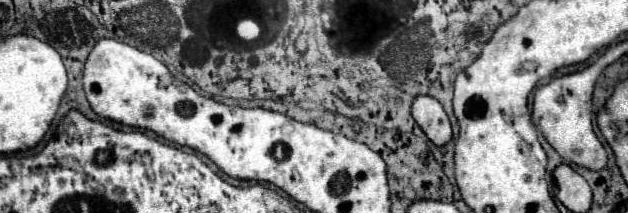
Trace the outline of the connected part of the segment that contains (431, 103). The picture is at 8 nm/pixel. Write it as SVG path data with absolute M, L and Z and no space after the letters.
M418 96L412 104L412 116L418 126L426 132L428 140L436 146L444 146L452 140L450 120L442 108L442 104L432 96Z

